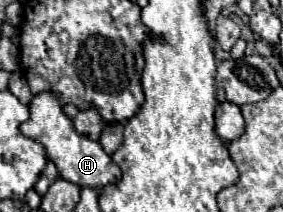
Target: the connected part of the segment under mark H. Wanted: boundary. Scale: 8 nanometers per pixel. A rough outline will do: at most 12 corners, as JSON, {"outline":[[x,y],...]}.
{"outline":[[52,92],[20,132],[80,188],[122,178],[102,146],[74,130]]}

